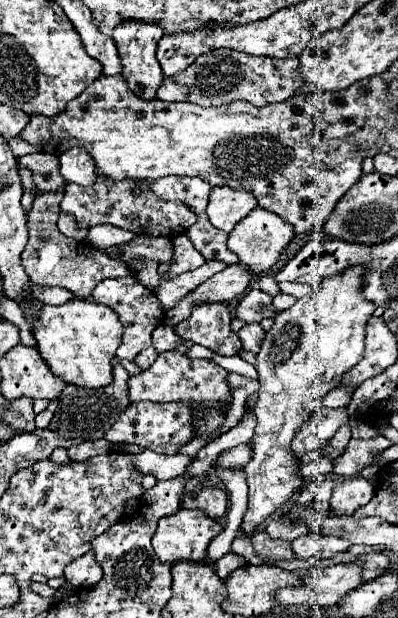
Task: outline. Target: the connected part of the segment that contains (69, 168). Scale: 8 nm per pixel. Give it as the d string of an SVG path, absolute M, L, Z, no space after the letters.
M79 147L69 149L61 155L61 175L65 177L67 183L77 183L77 185L93 185L97 175L95 175L95 161L81 151Z

